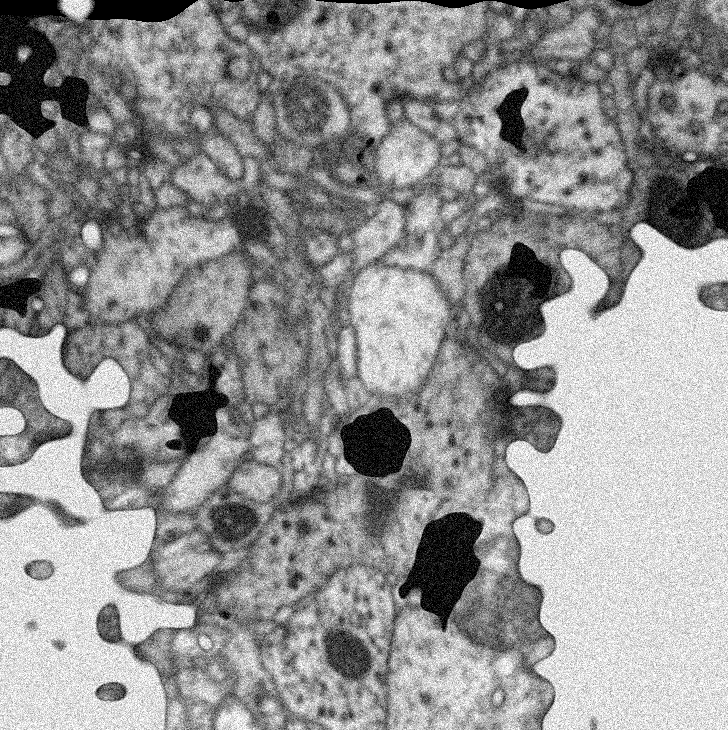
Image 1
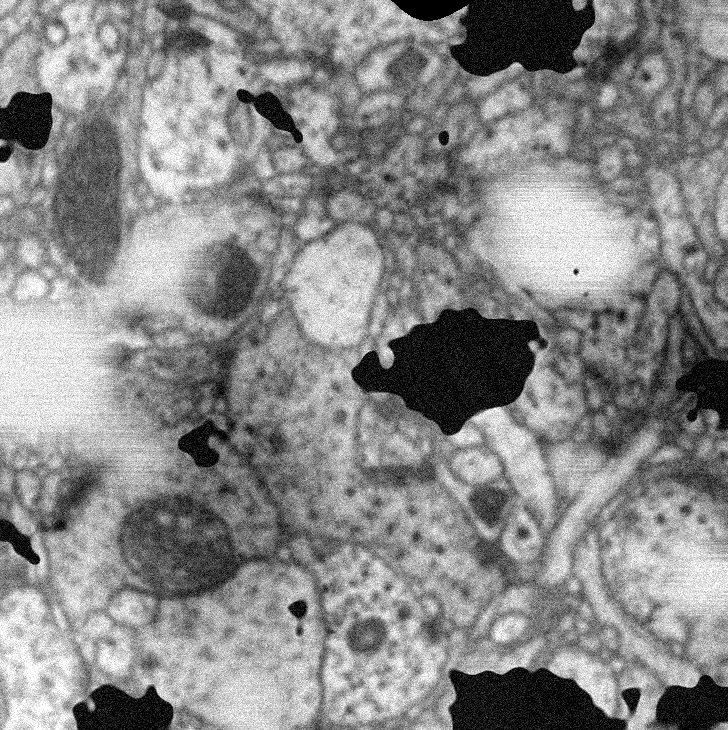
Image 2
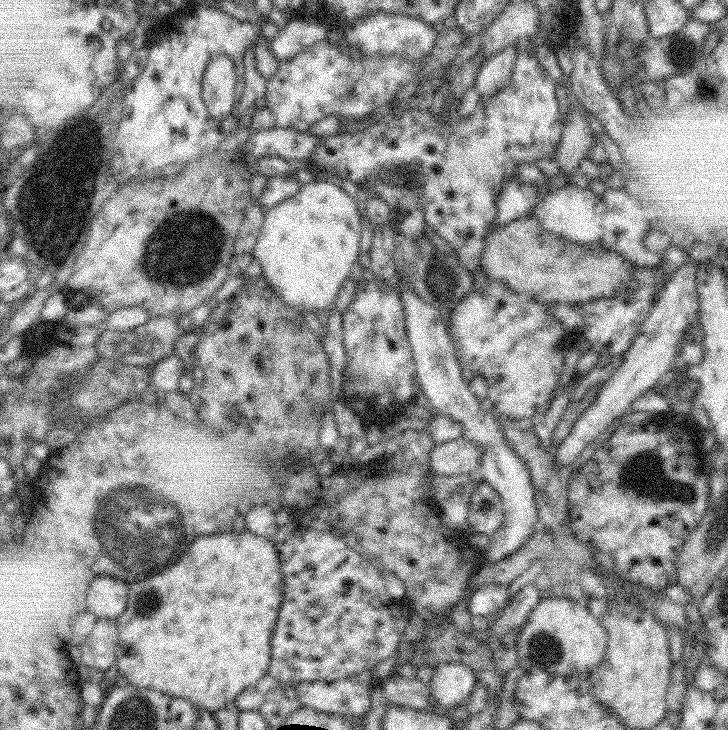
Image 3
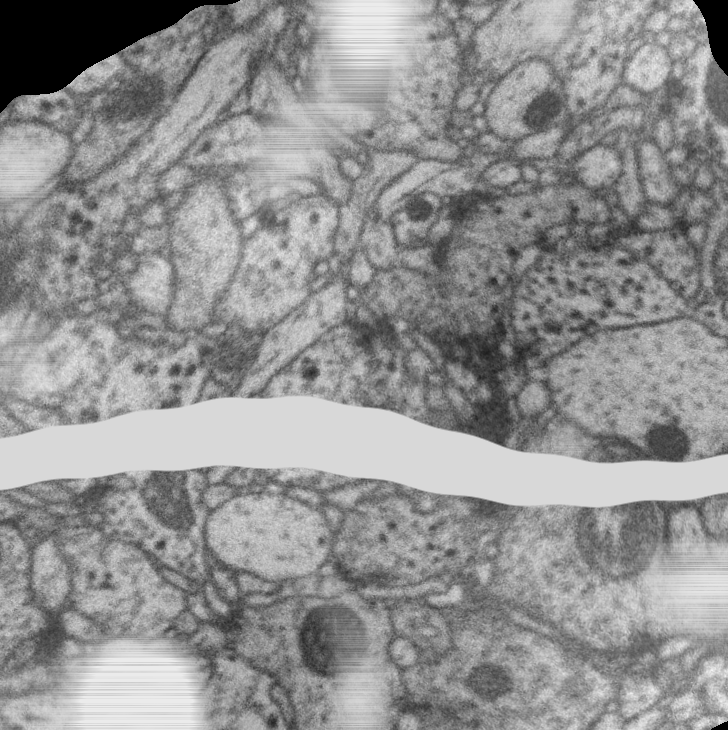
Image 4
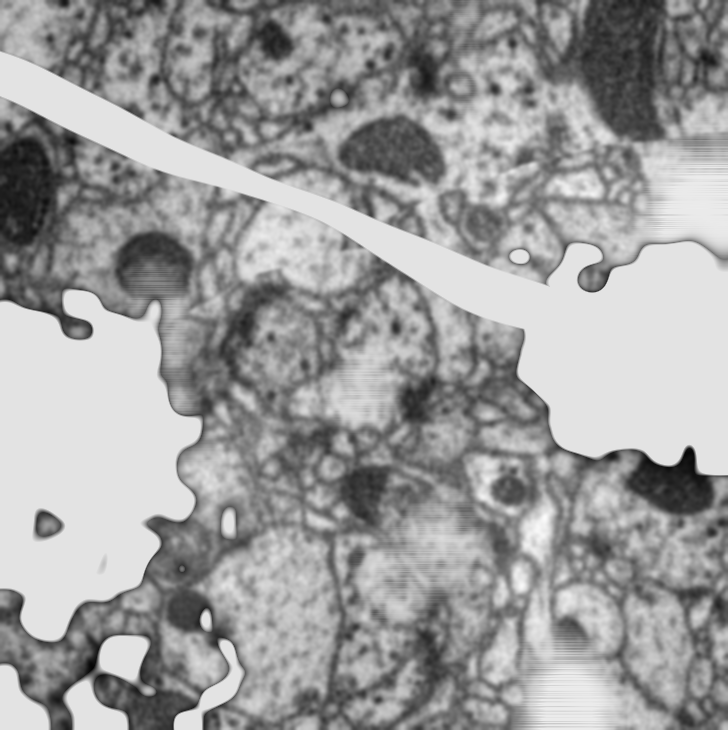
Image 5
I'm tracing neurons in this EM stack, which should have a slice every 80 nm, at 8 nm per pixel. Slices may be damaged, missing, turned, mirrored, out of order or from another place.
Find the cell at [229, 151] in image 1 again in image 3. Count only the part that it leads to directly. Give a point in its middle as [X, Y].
[496, 74]

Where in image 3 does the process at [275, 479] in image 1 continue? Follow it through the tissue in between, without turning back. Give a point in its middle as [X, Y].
[453, 457]

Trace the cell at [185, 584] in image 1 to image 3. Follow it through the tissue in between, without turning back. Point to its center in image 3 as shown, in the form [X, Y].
[486, 515]

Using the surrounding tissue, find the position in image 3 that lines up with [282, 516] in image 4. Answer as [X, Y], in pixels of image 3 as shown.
[326, 265]

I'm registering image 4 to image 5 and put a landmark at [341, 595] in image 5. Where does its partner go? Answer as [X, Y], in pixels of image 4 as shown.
[581, 328]

